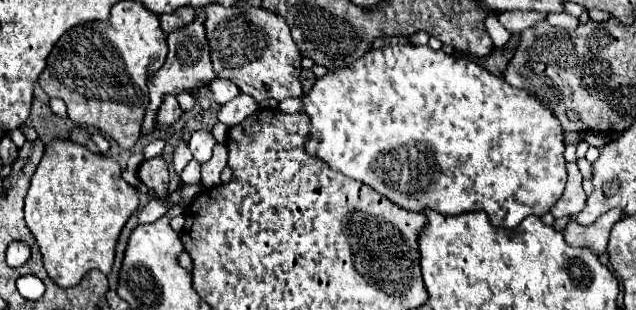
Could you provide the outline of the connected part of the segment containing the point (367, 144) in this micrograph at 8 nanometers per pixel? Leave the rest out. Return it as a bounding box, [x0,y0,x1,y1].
[304,43,566,229]

